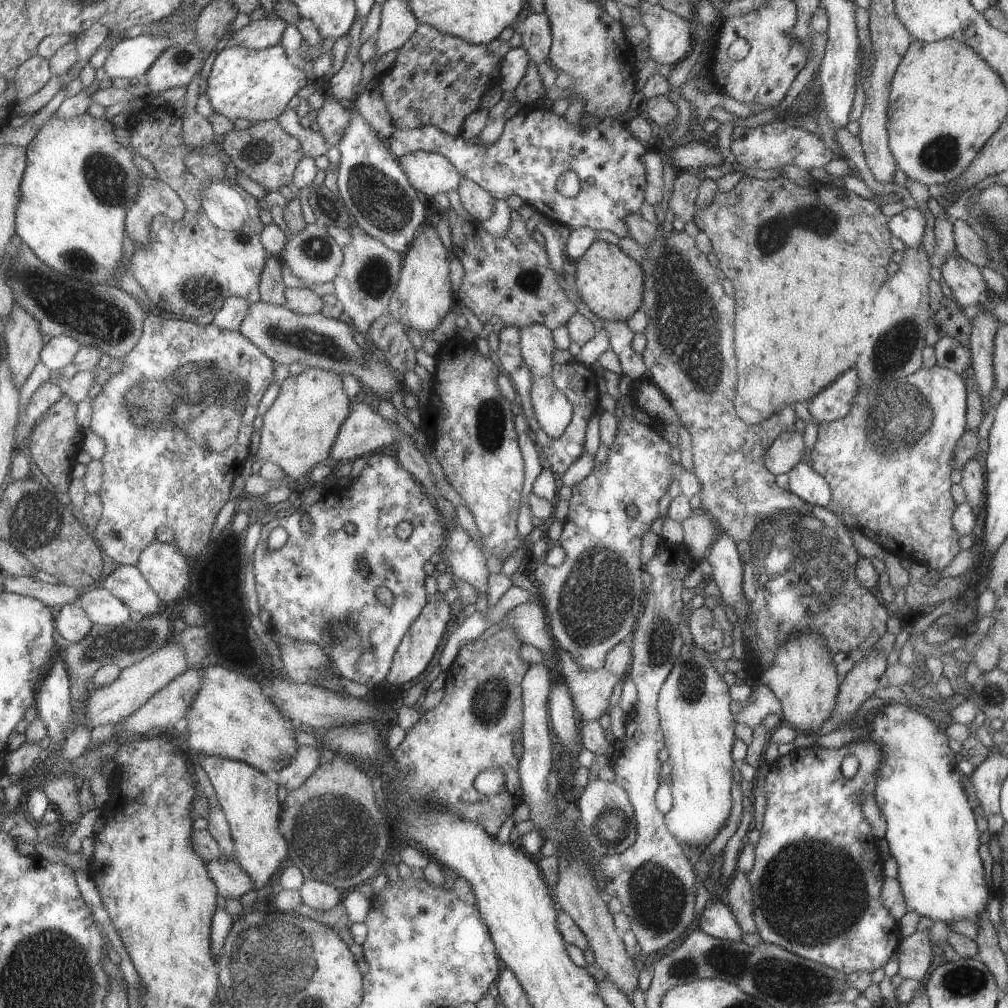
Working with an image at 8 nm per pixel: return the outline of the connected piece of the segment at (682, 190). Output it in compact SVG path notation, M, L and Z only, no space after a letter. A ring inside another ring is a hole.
M687 171L676 172L673 186L668 194L668 208L685 224L692 221L694 202L700 180Z

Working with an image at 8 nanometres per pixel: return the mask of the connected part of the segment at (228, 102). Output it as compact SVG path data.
M277 43L258 51L243 47L225 47L213 60L206 81L207 87L204 94L208 96L210 107L215 113L227 116L230 121L244 118L253 123L276 119L285 110L287 102L295 96L296 92L310 82L310 78L288 61L283 47Z

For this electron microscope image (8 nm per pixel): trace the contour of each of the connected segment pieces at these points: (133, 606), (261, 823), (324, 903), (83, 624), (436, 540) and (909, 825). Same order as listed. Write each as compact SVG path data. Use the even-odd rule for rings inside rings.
M118 565L97 586L108 590L129 610L140 612L143 617L164 610L160 598L145 582L136 565Z
M202 756L196 759L203 772L207 775L212 789L216 794L220 809L224 812L230 835L233 841L233 861L236 862L246 875L255 883L257 889L261 888L269 877L281 864L286 856L286 842L278 831L280 819L280 803L277 801L277 787L273 776L262 773L254 766L236 761L235 759L218 756Z
M304 879L297 889L303 904L313 910L329 910L343 900L344 892L336 889L333 885Z
M79 604L63 605L56 609L55 615L62 644L79 642L93 625Z
M375 452L367 456L366 466L359 476L344 487L323 491L317 502L300 510L286 517L276 516L264 524L251 557L258 608L269 613L267 626L271 640L277 646L285 638L315 643L334 664L339 676L369 687L377 686L391 666L401 637L429 598L423 587L426 577L423 564L445 546L444 519L432 498L399 464L396 456ZM302 512L307 513L313 525L310 536L303 534L299 527ZM403 520L412 525L406 540L400 540L395 535L395 526ZM345 524L354 526L352 534L345 532ZM276 526L285 529L287 539L281 548L267 550L267 535ZM361 564L365 565L365 574L360 571ZM377 586L385 586L392 592L391 606L384 606L375 599Z
M886 700L885 705L875 710L867 720L862 719L861 723L852 728L862 732L854 742L870 741L880 746L882 761L874 780L873 795L885 819L883 838L890 856L895 859L895 880L899 883L907 910L946 924L956 923L959 919L975 920L975 916L985 911L987 900L993 897L992 888L986 887L983 865L977 855L985 834L975 827L976 816L966 797L955 754L947 747L948 736L923 712L892 700Z

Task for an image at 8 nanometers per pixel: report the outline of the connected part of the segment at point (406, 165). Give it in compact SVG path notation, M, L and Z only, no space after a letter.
M410 152L397 157L409 184L423 196L432 199L437 193L456 190L462 177L439 153Z

